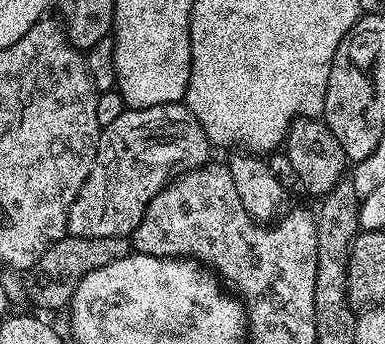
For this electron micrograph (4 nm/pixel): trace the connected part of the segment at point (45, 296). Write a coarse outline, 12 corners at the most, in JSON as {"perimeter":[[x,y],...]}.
{"perimeter":[[127,238],[52,244],[25,286],[43,310],[70,307],[76,288],[132,253]]}

